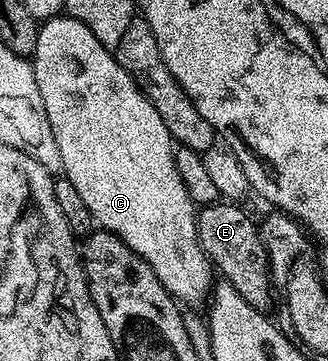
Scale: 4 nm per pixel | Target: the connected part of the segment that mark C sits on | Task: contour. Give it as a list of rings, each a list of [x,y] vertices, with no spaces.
[[[69,16],[48,18],[39,25],[32,65],[36,84],[40,88],[40,100],[44,100],[44,112],[48,112],[48,124],[52,124],[52,136],[56,136],[56,148],[60,148],[62,174],[68,180],[72,180],[72,184],[76,187],[76,192],[80,192],[84,204],[88,204],[91,219],[101,229],[120,236],[120,240],[124,240],[124,244],[128,244],[128,248],[132,248],[132,252],[136,252],[136,256],[140,256],[150,265],[152,272],[156,272],[160,284],[164,284],[167,292],[179,303],[202,301],[205,303],[211,297],[212,283],[215,281],[216,274],[212,269],[210,259],[200,248],[196,207],[188,196],[188,188],[184,188],[184,180],[180,180],[180,172],[176,172],[176,160],[174,159],[176,143],[171,138],[168,128],[164,128],[164,120],[160,120],[160,112],[156,112],[156,108],[152,108],[152,104],[146,99],[145,93],[134,75],[118,63],[117,57],[112,51],[104,48],[104,44],[100,44],[100,40],[96,40],[96,36],[92,36],[92,32],[88,32],[85,24]]]

